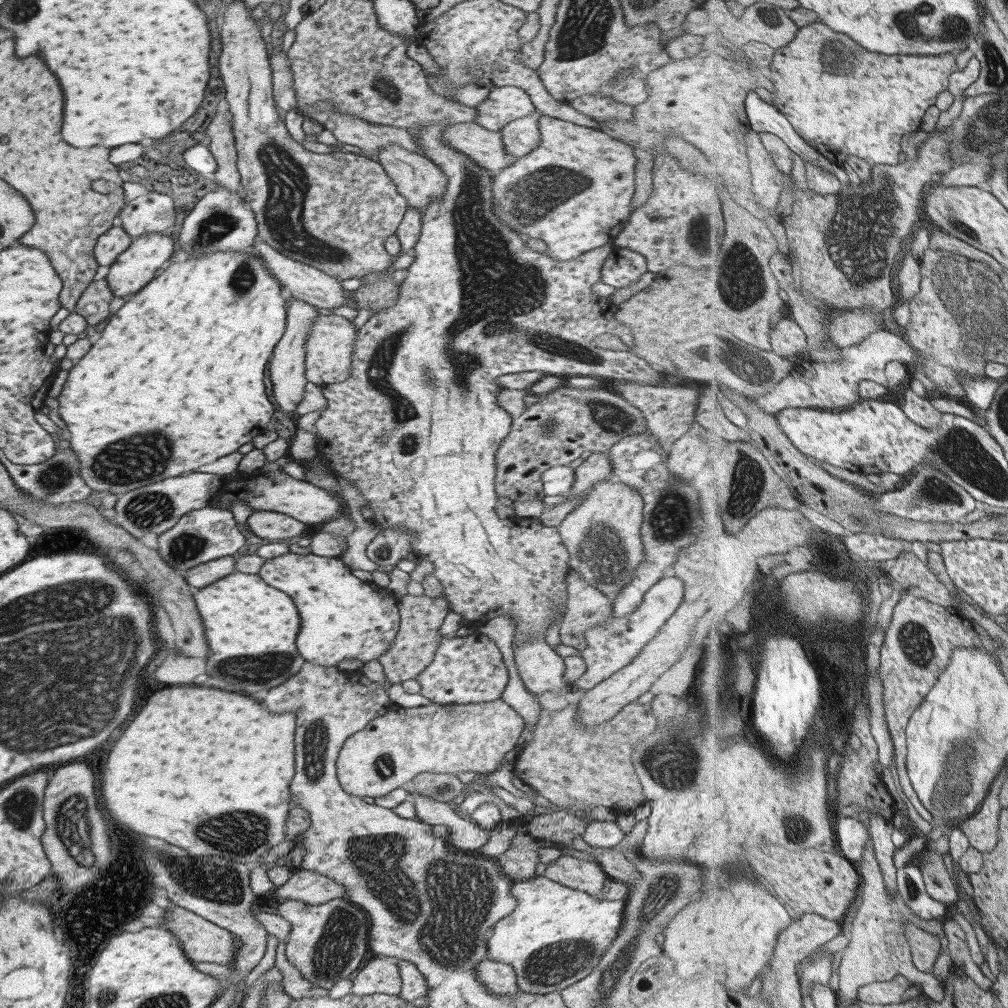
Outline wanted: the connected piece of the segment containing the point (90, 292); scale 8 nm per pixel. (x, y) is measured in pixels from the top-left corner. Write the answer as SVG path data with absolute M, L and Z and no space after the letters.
M106 279L93 281L82 292L75 306L75 313L83 316L87 324L95 327L106 316L110 316L110 302L114 297Z

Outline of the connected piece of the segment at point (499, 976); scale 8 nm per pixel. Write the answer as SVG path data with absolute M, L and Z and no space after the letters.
M490 958L477 962L477 976L483 986L495 996L513 996L517 994L517 973L512 965L493 961Z

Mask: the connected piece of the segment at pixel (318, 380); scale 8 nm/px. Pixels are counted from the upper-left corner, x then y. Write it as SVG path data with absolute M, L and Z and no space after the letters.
M339 315L318 316L312 324L312 330L306 340L305 375L308 383L317 385L336 384L344 382L350 376L352 354L358 336L358 328L352 321Z

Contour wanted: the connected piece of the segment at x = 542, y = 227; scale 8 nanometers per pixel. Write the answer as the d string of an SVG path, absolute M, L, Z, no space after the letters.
M548 115L540 116L538 130L541 142L534 151L518 157L516 162L492 176L492 211L510 229L525 238L540 238L547 244L544 253L566 261L613 241L626 226L632 213L632 198L636 192L634 148L601 129L580 126Z

